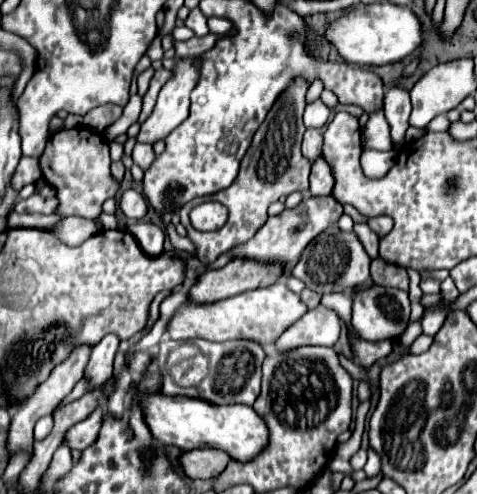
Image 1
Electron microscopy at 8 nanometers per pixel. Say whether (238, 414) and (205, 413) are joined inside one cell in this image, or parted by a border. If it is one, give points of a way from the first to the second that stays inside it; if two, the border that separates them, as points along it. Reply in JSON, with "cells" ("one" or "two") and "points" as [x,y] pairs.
{"cells":"one","points":[[222,432]]}

